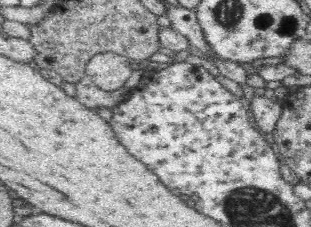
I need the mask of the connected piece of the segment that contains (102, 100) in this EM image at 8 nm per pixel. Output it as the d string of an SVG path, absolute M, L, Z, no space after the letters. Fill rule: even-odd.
M87 76L80 78L74 86L76 89L74 99L94 110L98 106L113 109L116 104L123 102L126 96L126 90L123 88L116 91L106 91L99 88L93 79Z

